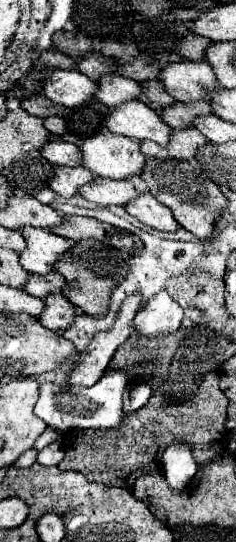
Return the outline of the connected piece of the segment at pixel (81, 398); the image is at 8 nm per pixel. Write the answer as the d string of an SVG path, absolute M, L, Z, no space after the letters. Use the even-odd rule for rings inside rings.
M109 368L91 388L85 386L73 386L73 384L53 384L53 382L39 382L39 400L35 406L35 414L51 428L57 428L59 432L71 430L71 428L119 428L123 420L121 410L121 394L127 386L129 374L127 368ZM55 392L61 392L55 398Z

